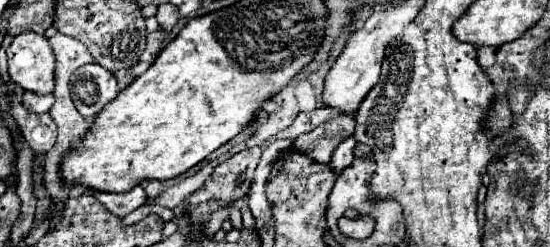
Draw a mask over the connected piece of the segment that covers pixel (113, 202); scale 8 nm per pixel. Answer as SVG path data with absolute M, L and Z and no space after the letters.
M134 186L130 192L122 192L122 194L108 194L108 192L94 192L94 190L88 190L88 194L96 196L112 214L116 214L120 218L124 218L128 212L132 212L148 202L142 186Z

